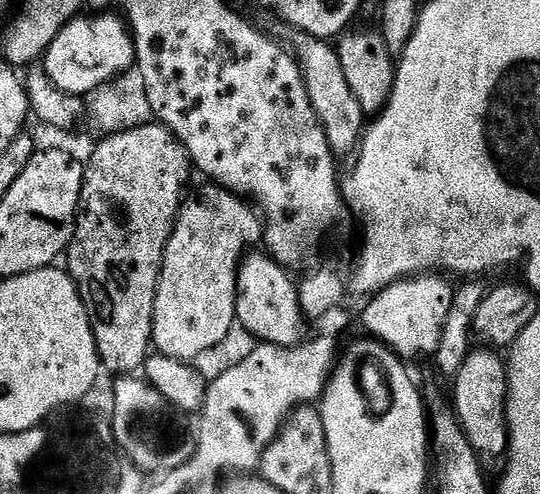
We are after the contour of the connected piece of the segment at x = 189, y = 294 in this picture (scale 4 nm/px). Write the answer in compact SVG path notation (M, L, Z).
M206 185L198 199L187 198L178 210L174 232L162 258L158 292L154 306L154 338L152 347L159 355L173 359L198 361L201 355L218 347L236 327L236 297L238 296L238 267L247 254L249 243L261 244L264 223L259 212L243 196L217 185Z

